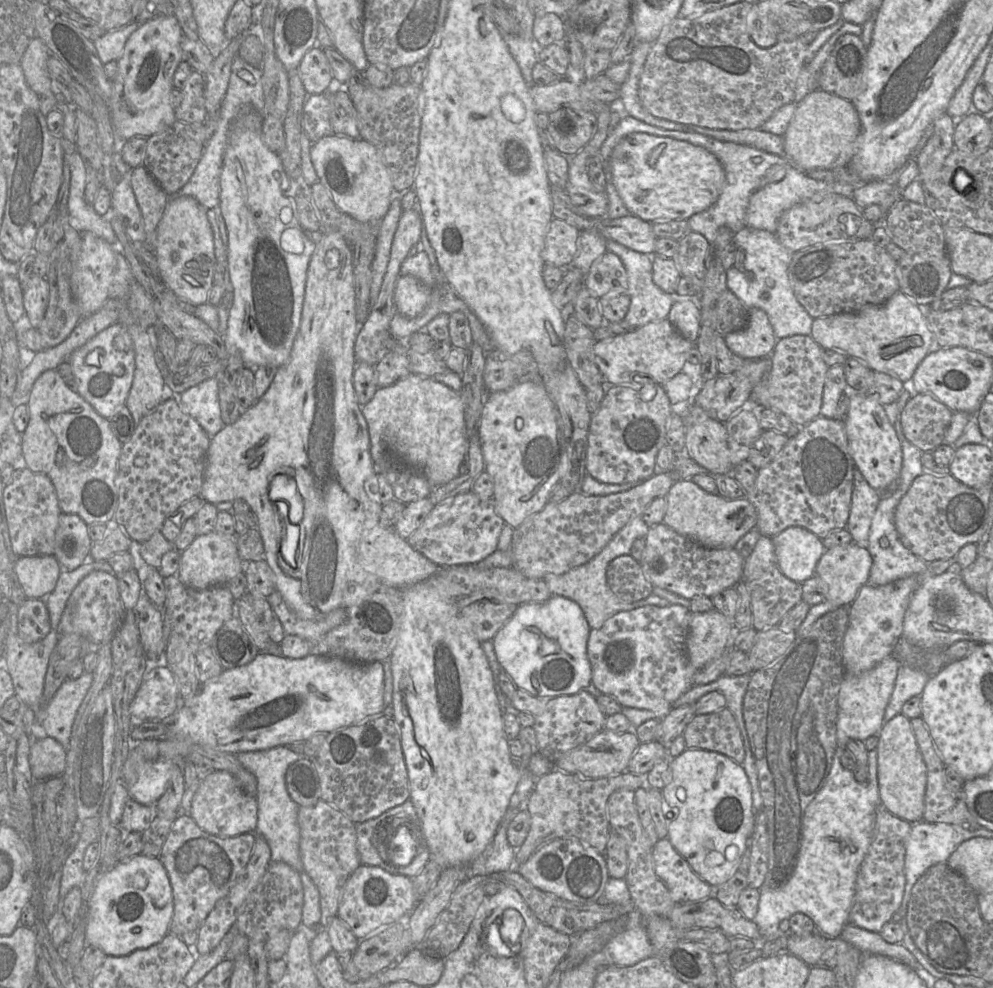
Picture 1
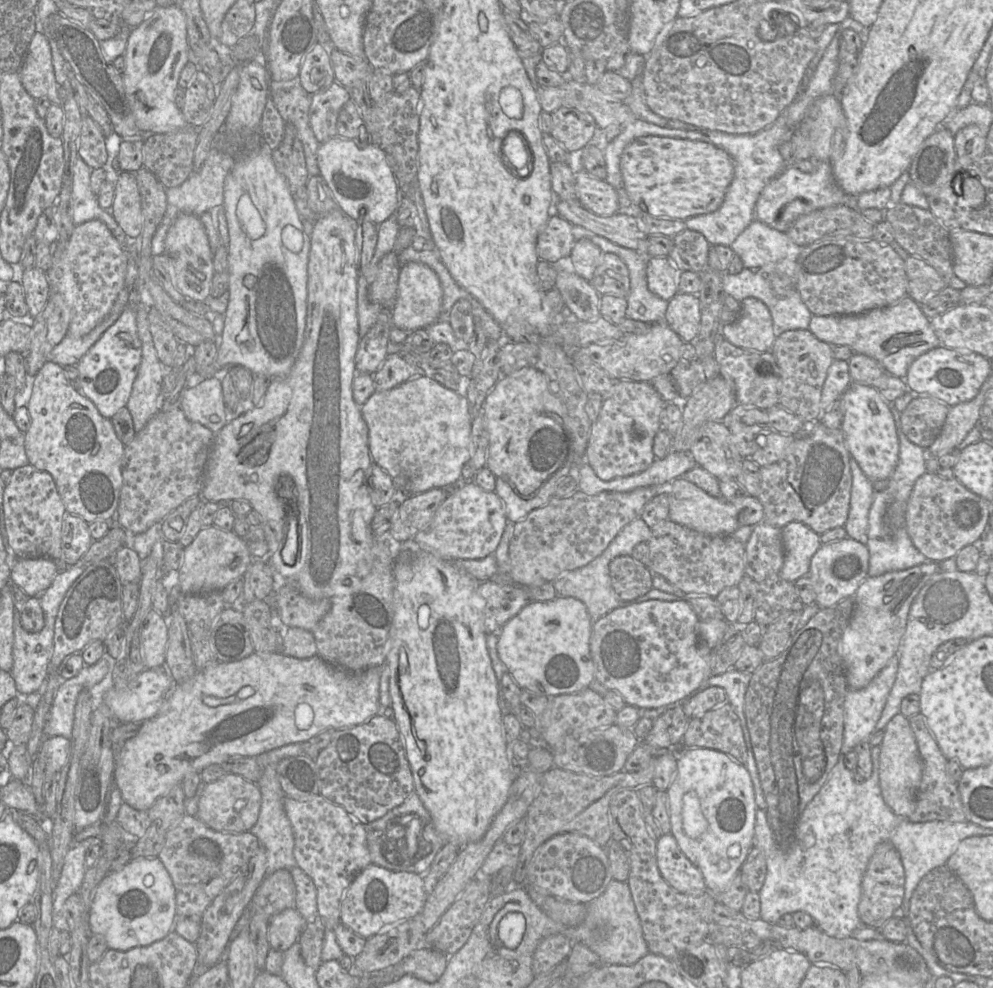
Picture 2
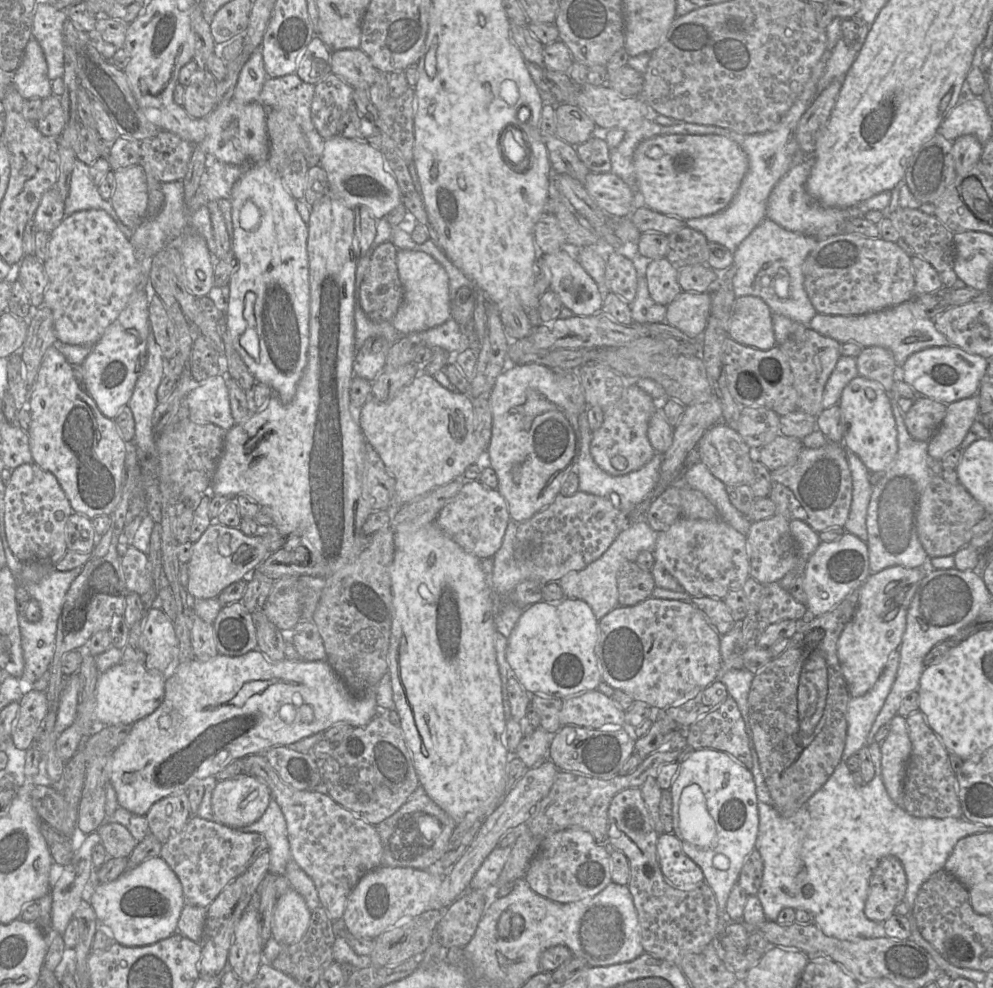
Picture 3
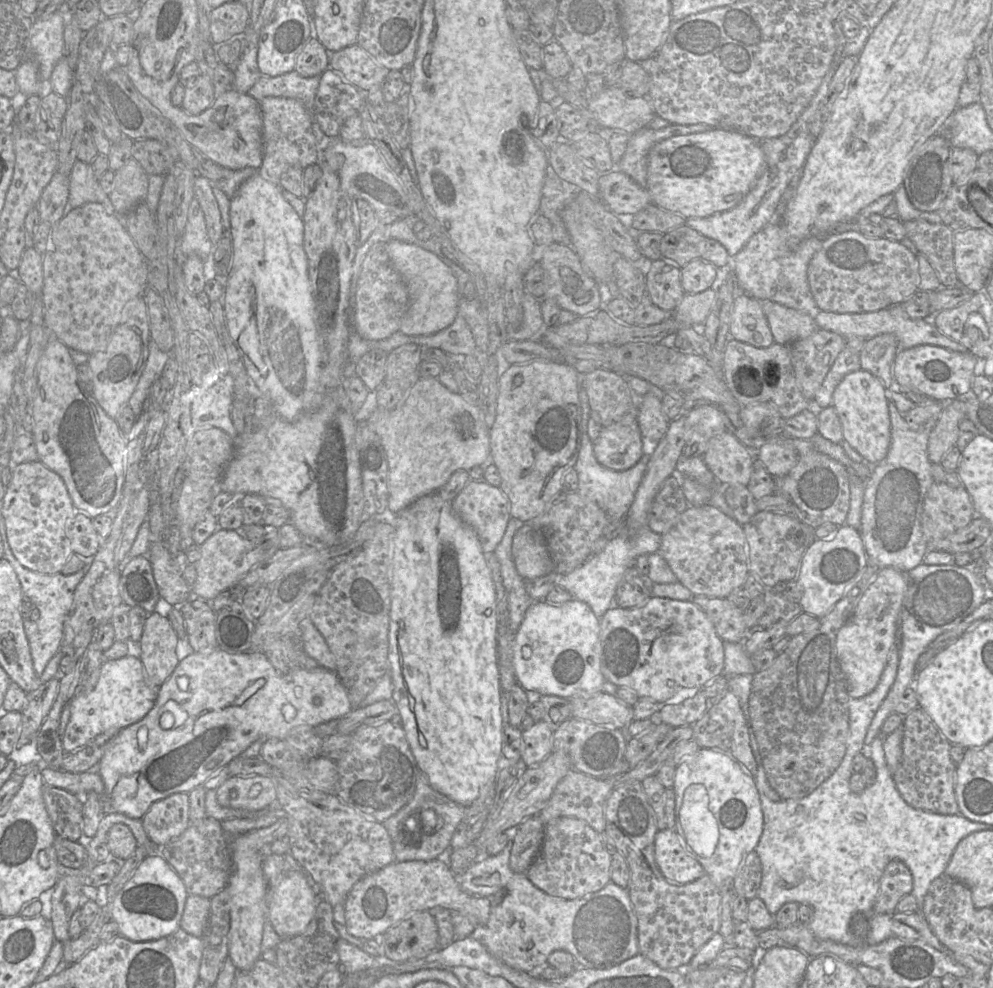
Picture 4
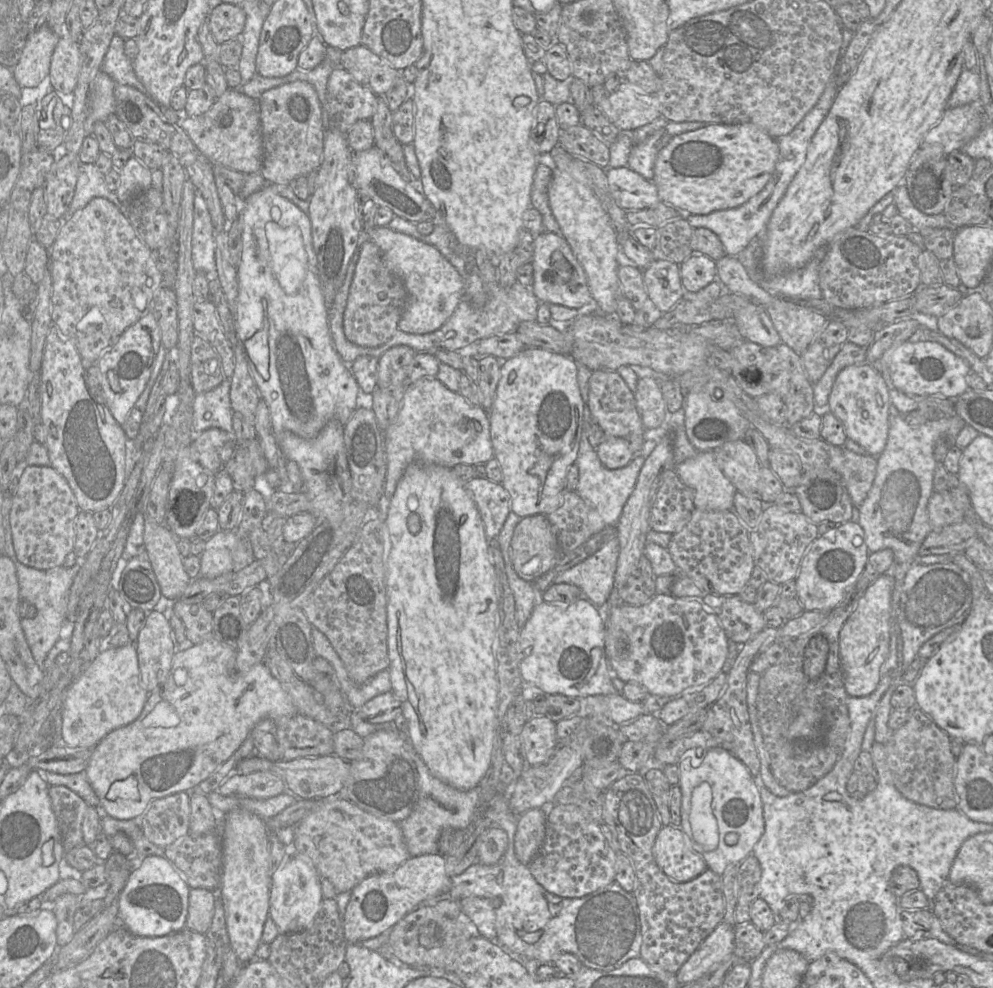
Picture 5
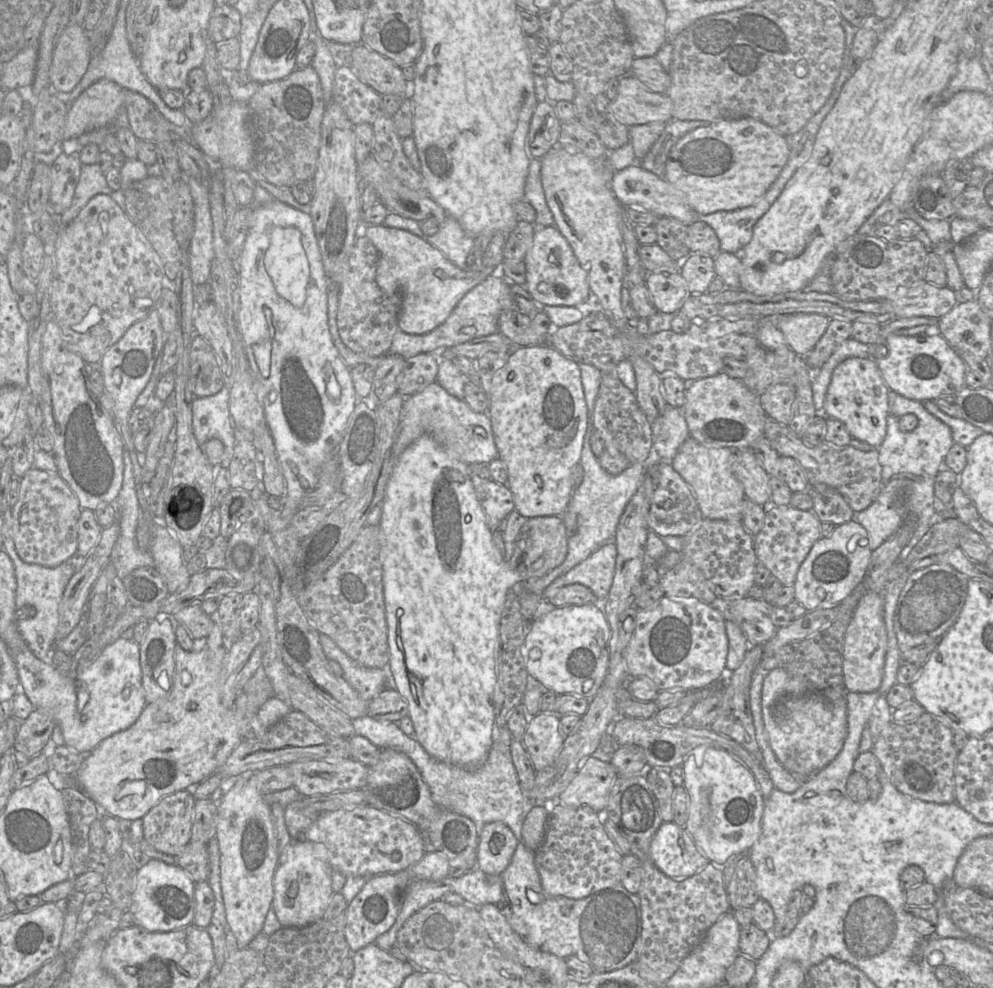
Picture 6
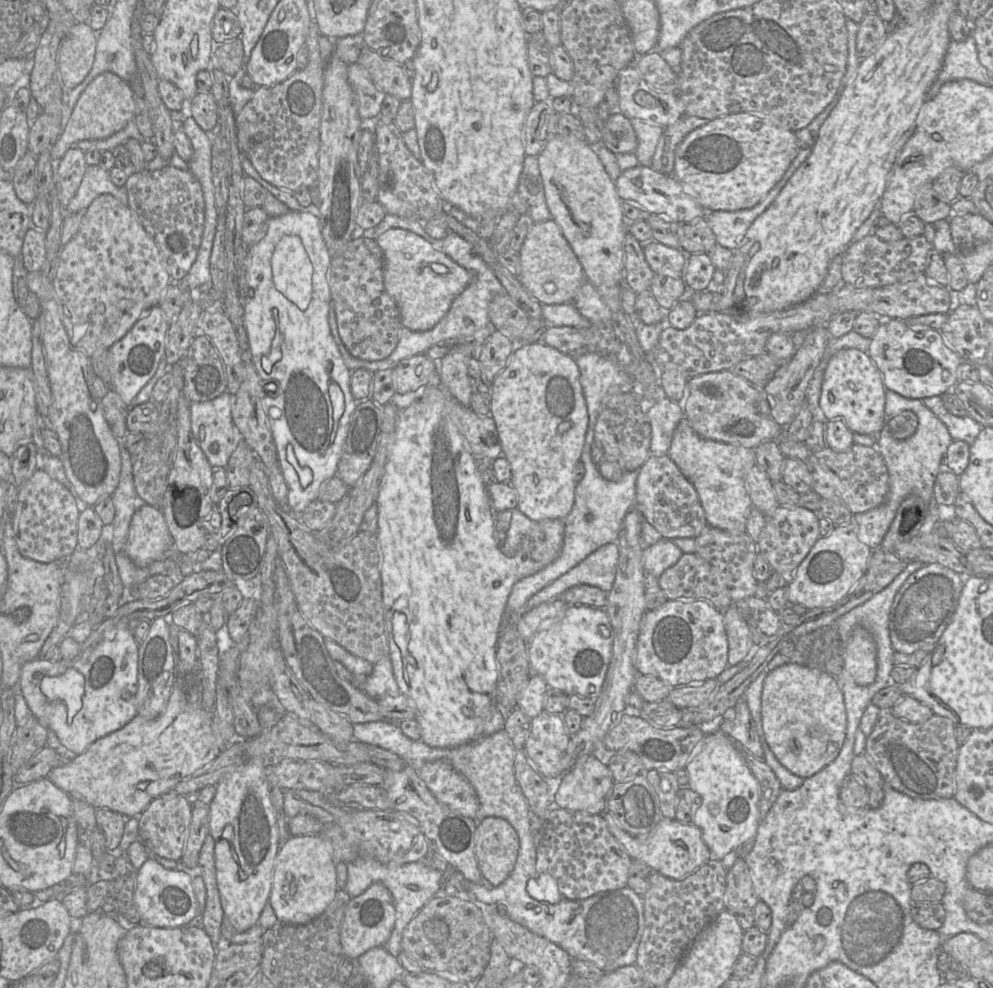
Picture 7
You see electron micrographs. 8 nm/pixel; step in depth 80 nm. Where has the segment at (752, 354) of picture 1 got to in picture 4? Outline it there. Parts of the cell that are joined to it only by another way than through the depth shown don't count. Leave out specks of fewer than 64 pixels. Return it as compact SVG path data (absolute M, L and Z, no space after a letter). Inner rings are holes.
M738 292L732 309L730 337L759 348L766 348L774 343L760 301Z

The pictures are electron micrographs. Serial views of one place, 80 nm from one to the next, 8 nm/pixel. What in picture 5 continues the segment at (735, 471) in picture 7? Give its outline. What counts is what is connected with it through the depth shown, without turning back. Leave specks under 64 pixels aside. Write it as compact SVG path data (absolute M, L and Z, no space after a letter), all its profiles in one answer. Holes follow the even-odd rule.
M712 450L698 452L672 468L693 493L695 508L733 509L736 488L720 469Z

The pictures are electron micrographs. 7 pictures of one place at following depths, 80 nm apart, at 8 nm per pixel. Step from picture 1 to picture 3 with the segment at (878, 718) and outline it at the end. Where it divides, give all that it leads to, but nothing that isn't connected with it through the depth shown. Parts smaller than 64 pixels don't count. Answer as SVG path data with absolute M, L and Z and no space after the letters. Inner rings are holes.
M899 647L891 652L874 686L863 696L850 698L847 708L847 737L842 757L852 755L867 745L872 725L889 695L899 667Z

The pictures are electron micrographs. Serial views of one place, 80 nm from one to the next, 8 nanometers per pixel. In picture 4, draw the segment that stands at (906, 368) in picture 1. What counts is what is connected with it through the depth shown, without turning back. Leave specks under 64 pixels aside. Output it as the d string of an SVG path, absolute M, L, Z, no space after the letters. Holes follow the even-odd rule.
M900 305L889 306L885 309L880 309L873 312L861 313L835 313L818 311L814 315L814 319L818 329L835 332L844 337L854 335L869 340L879 334L893 334L898 340L899 350L929 344L944 347L956 352L967 352L966 347L941 333L934 324L930 324L923 319L910 318L900 307Z

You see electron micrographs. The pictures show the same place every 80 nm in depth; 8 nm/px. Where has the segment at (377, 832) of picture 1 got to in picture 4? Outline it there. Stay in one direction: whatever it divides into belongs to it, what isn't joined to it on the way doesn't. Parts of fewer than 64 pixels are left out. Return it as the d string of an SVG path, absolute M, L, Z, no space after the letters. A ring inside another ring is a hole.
M419 769L412 798L382 822L392 841L395 862L444 858L450 850L452 836L464 817L466 808L437 791L428 776Z

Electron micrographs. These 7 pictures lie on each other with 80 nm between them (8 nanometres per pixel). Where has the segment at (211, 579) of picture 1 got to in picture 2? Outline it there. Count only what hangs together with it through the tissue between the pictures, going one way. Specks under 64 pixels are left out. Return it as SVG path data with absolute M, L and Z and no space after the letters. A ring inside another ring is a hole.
M215 525L203 527L193 542L185 547L184 561L178 569L180 590L182 593L190 595L222 590L230 582L241 578L252 561L253 557L248 550L246 542L234 531L222 530Z

